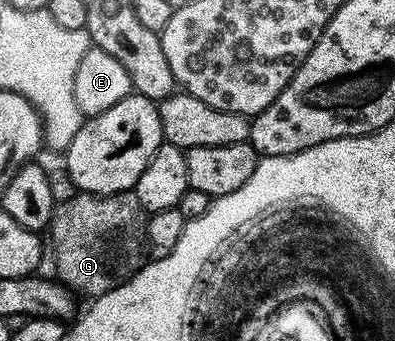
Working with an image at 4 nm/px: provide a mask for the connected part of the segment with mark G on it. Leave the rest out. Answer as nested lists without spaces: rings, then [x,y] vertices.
[[[131,190],[107,196],[93,196],[90,192],[78,192],[68,202],[55,204],[48,229],[48,248],[54,251],[54,268],[57,279],[79,297],[102,296],[108,290],[131,280],[147,259],[146,221],[148,213],[140,206],[140,198]]]

